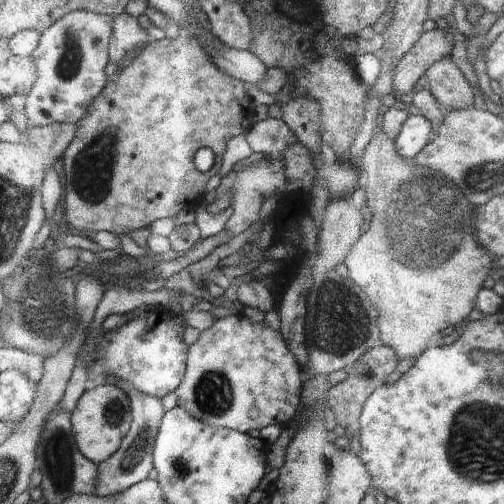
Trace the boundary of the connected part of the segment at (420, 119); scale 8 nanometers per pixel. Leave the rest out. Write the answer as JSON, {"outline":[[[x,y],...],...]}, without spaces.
{"outline":[[[419,112],[416,115],[409,114],[395,138],[400,156],[412,161],[427,146],[430,134],[432,124],[422,114]]]}

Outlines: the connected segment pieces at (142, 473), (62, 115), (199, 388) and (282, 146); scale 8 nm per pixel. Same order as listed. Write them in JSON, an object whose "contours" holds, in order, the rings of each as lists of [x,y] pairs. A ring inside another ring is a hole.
{"contours":[[[[124,384],[123,390],[131,400],[131,430],[124,436],[119,450],[110,459],[104,460],[103,463],[96,466],[98,474],[96,474],[96,482],[92,482],[92,484],[96,484],[94,496],[100,498],[120,496],[122,492],[147,478],[153,468],[152,450],[156,436],[159,434],[158,428],[162,426],[160,424],[161,418],[165,413],[161,398],[150,396],[150,394],[142,394],[130,384]]],[[[80,10],[64,15],[39,36],[36,50],[31,59],[36,63],[39,78],[36,79],[25,103],[25,118],[22,125],[48,124],[49,122],[70,123],[78,125],[80,119],[87,115],[94,98],[102,94],[106,86],[106,62],[110,60],[110,44],[114,34],[115,18],[112,16]]],[[[243,311],[236,314],[224,312],[221,319],[214,322],[214,326],[200,331],[199,338],[189,346],[186,370],[174,393],[178,397],[178,406],[187,409],[196,420],[208,426],[224,426],[243,433],[260,430],[268,424],[283,428],[295,420],[299,409],[302,399],[302,373],[280,331],[273,330],[264,320],[260,322],[249,318]]],[[[268,117],[256,123],[252,132],[246,134],[246,140],[253,152],[279,158],[298,138],[290,127],[281,119]]]]}

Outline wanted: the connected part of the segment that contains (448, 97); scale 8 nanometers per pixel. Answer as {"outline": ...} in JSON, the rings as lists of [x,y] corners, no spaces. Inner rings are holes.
{"outline":[[[450,58],[436,61],[423,74],[422,82],[445,113],[474,104],[473,89]]]}

